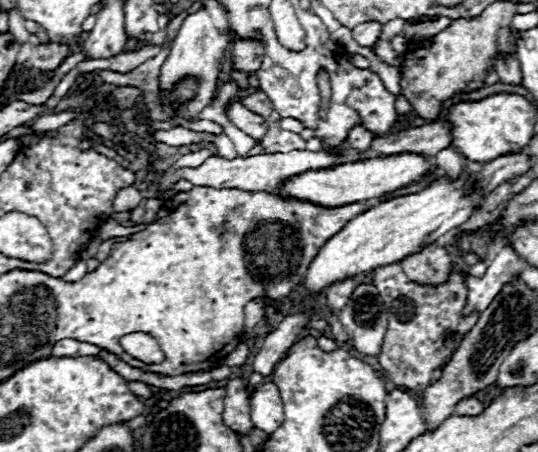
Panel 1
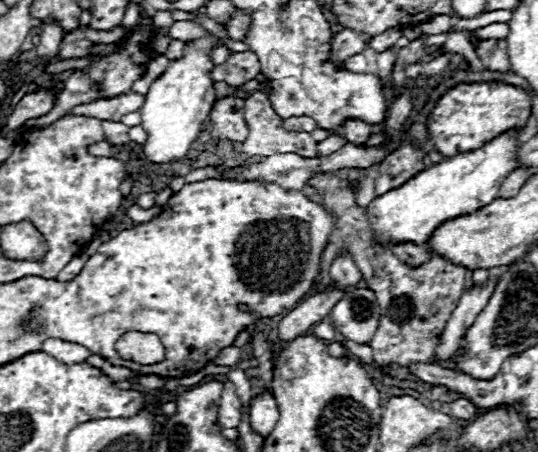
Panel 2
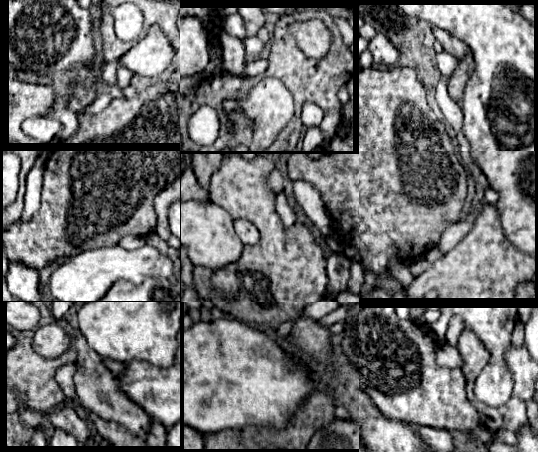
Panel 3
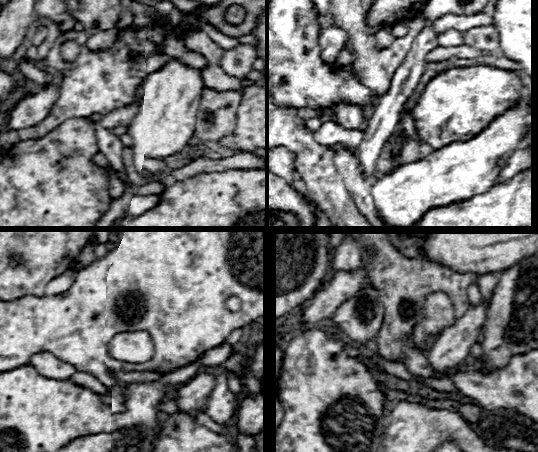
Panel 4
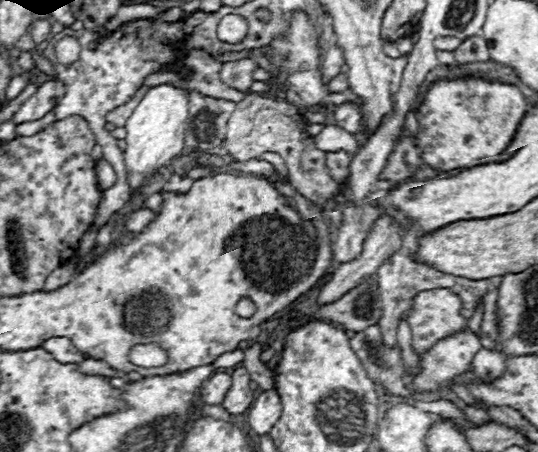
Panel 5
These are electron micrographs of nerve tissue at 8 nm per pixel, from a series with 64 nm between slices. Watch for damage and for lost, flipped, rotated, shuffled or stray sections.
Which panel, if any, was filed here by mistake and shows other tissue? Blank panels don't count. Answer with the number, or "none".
3

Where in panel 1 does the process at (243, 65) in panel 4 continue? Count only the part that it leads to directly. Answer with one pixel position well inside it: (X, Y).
(248, 55)

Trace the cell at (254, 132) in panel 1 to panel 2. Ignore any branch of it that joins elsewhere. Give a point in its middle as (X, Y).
(228, 123)

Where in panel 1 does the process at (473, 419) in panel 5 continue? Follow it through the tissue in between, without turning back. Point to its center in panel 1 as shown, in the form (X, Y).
(472, 407)

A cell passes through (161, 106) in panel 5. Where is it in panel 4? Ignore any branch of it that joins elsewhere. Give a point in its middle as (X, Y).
(165, 112)

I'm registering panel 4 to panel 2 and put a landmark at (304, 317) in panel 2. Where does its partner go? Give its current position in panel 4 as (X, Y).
(311, 316)

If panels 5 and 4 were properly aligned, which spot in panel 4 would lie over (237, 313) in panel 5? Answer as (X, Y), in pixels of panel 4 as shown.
(221, 308)

